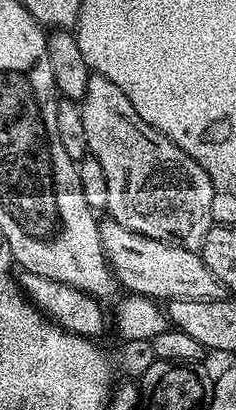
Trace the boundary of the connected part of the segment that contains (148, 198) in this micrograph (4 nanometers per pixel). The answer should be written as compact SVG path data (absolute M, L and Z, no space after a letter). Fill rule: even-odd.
M93 73L87 83L87 95L83 97L79 104L81 114L83 115L83 128L87 134L89 153L95 159L99 159L99 164L103 166L103 171L107 175L108 216L112 220L119 222L123 227L127 227L133 233L150 237L156 241L166 241L168 245L181 245L185 249L200 250L201 244L205 242L207 231L213 228L215 224L211 215L211 201L215 192L215 186L211 178L207 175L207 171L203 171L203 167L199 167L199 163L195 163L195 159L191 159L191 155L184 153L171 139L167 139L159 131L155 131L155 127L151 127L141 118L139 111L135 111L135 107L131 107L131 99L127 99L127 95L123 95L123 91L119 91L119 87L115 87L115 83L111 83L111 79L107 79L98 73Z

